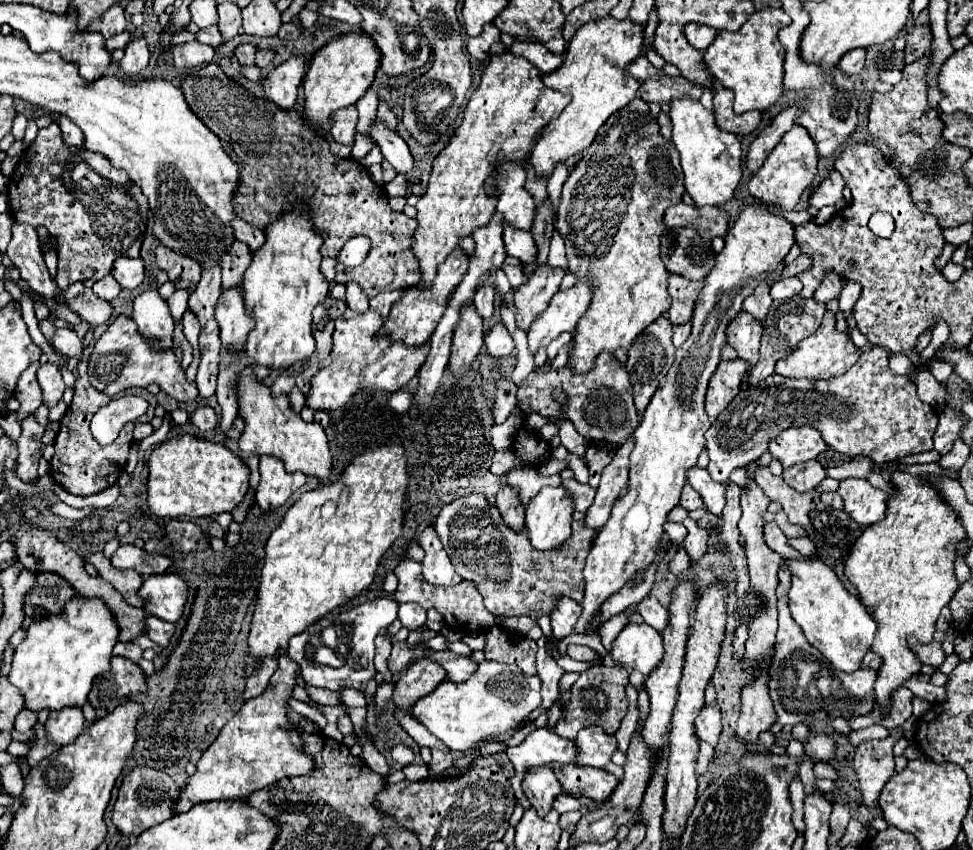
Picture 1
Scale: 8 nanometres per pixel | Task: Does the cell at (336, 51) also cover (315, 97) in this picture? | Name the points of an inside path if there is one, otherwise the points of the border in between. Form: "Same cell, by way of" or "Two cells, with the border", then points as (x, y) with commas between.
Same cell, by way of (325, 75)

